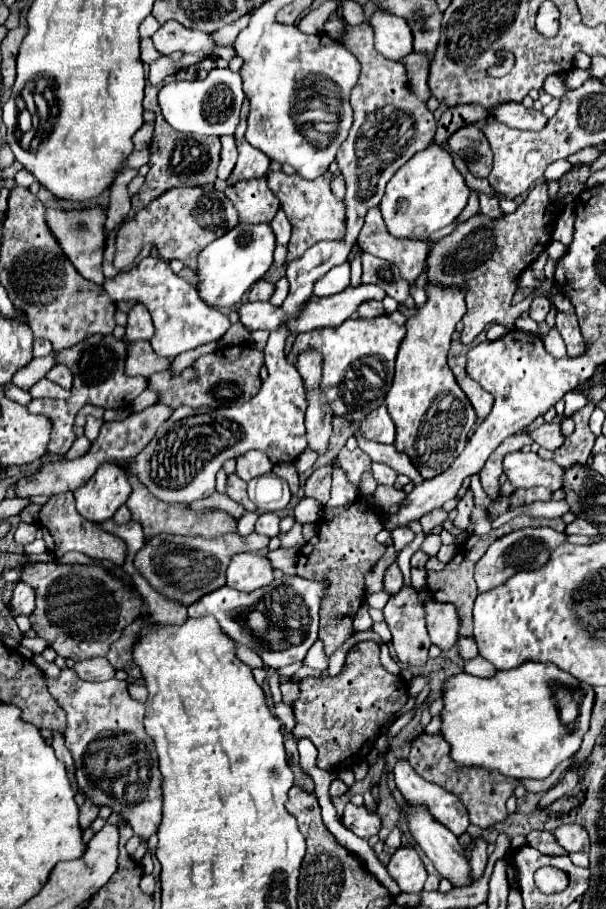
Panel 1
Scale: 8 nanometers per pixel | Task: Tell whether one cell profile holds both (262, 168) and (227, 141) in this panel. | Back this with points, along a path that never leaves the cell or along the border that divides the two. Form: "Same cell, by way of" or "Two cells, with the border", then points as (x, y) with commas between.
Two cells, with the border (226, 182), (227, 179), (230, 177), (230, 174), (232, 173), (232, 170), (234, 169), (234, 166), (237, 162), (237, 141)

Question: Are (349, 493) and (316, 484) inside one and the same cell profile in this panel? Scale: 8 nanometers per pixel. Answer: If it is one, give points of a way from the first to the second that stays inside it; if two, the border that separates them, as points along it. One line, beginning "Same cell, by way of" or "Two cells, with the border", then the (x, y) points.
Two cells, with the border (323, 505), (326, 505), (326, 502), (329, 500), (329, 497), (331, 496), (333, 473), (335, 472), (335, 469), (337, 467)

